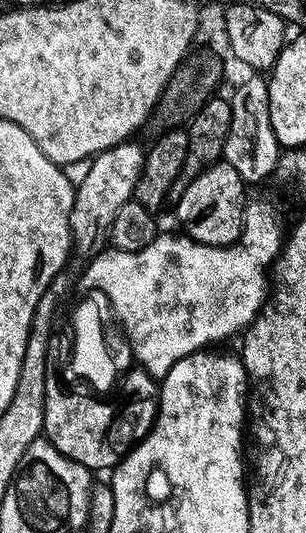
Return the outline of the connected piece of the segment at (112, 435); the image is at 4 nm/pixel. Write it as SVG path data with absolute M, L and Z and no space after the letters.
M55 359L48 360L47 370L45 371L45 419L43 420L43 433L45 434L46 440L50 441L53 447L57 447L57 451L61 451L61 455L65 455L69 459L73 459L77 463L81 463L85 468L98 471L98 469L107 469L106 471L114 470L115 466L139 444L140 441L143 441L147 438L147 433L155 425L155 416L159 414L159 385L157 384L156 378L150 377L144 369L138 367L132 367L128 371L127 377L131 380L131 389L127 389L123 393L123 397L119 397L115 402L110 405L107 402L107 399L100 399L95 395L87 395L91 397L78 397L75 393L66 393L65 390L59 386L59 365L55 362Z

